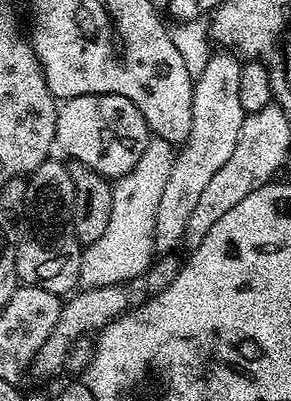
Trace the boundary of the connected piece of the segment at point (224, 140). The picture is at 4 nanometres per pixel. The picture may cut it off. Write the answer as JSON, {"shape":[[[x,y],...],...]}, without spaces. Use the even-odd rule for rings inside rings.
{"shape":[[[227,50],[216,51],[205,62],[205,70],[194,77],[193,83],[193,126],[186,133],[183,149],[178,149],[165,190],[153,210],[155,216],[155,252],[171,254],[183,242],[185,226],[193,215],[197,201],[205,191],[205,185],[225,166],[237,146],[237,134],[241,134],[244,110],[241,106],[241,70],[243,64],[238,55]]]}

